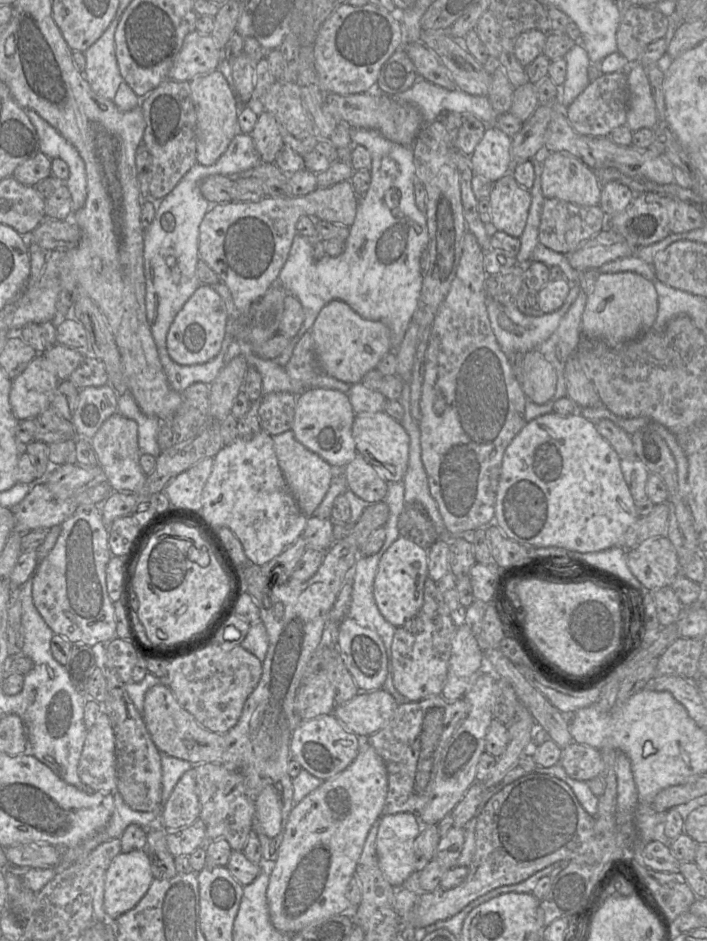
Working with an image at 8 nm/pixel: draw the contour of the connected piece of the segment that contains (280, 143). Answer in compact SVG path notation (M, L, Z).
M267 111L261 112L250 135L261 163L274 163L277 153L285 145L274 116Z

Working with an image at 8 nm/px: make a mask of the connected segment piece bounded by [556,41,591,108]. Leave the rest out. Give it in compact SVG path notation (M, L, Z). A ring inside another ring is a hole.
M580 41L563 58L566 61L566 79L556 101L560 107L566 108L589 85L588 66L591 61Z

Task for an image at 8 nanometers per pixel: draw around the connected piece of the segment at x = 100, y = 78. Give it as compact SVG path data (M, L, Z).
M116 15L102 36L85 52L83 75L92 91L113 101L123 82L115 54L115 32L122 15Z

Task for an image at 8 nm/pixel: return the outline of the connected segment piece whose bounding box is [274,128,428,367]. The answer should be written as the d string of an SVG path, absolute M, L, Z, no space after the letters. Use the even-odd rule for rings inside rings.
M351 128L350 136L353 145L364 146L371 155L371 182L363 196L358 196L358 205L353 224L349 227L349 236L345 241L344 251L337 257L325 255L318 261L313 258L314 241L311 238L296 234L291 249L282 267L278 284L288 294L295 296L304 311L304 322L297 335L290 339L289 345L274 360L280 366L288 363L294 347L300 338L312 328L320 310L333 300L345 302L362 318L380 321L390 331L391 350L400 346L411 318L417 309L422 289L423 273L420 258L428 244L426 215L415 204L414 181L416 180L413 162L413 146L404 146L386 139L379 131L365 128Z

